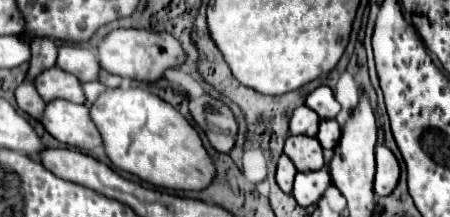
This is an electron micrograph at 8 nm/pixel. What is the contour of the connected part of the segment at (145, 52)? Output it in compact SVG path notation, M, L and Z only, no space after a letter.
M116 28L108 32L98 44L98 60L104 70L110 74L118 74L122 78L132 78L140 82L160 80L164 70L176 68L184 60L184 52L180 42L174 40L166 32L150 32L150 30L134 30L134 28Z

